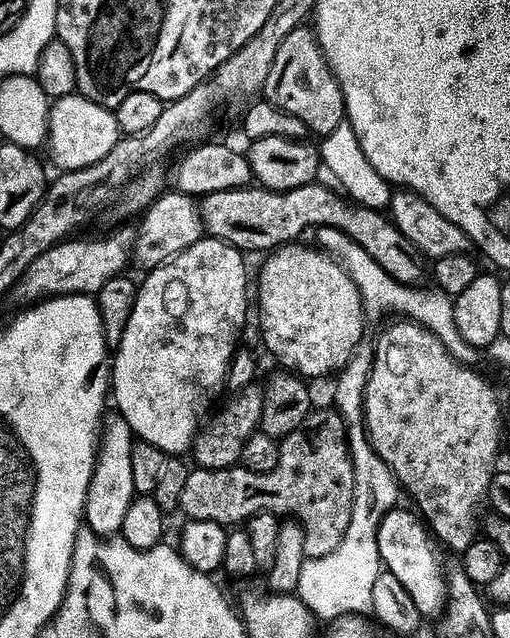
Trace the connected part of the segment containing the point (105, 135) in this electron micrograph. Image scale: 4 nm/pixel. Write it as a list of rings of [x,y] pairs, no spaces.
[[[74,92],[67,98],[62,98],[59,102],[57,99],[53,103],[50,111],[48,147],[50,146],[51,152],[54,153],[55,160],[62,165],[63,171],[88,168],[104,160],[104,156],[108,156],[112,148],[116,148],[120,140],[118,116],[113,109],[106,109],[110,108],[91,102],[89,98],[83,98]]]

